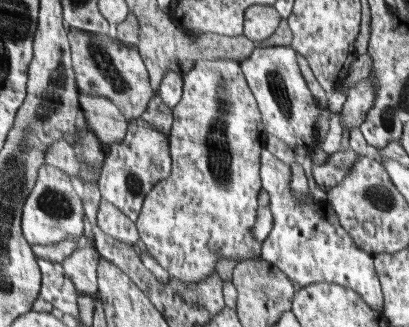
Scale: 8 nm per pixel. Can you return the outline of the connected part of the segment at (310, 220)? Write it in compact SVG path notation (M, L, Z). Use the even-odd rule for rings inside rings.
M264 150L261 155L260 174L262 174L262 188L269 195L270 202L268 206L273 215L273 228L262 242L262 258L279 268L287 278L297 282L302 288L318 283L338 284L354 290L357 294L360 294L360 297L368 305L377 311L382 311L384 308L383 293L374 268L373 255L358 247L354 237L340 225L337 213L329 202L327 200L315 202L310 195L306 200L298 199L291 188L291 166L275 158L268 150Z

